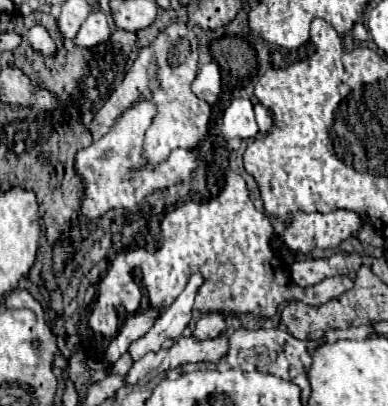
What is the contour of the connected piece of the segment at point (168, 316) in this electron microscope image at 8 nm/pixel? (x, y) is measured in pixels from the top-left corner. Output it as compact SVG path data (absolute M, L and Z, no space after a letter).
M193 273L189 277L187 287L183 289L183 293L159 315L159 319L155 321L155 325L135 343L131 343L129 347L129 355L133 357L133 361L141 359L143 355L147 355L149 351L159 351L161 343L165 339L173 339L173 337L181 337L187 323L191 321L193 315L193 303L195 303L195 295L199 291L199 287L203 285L203 275L201 273Z

